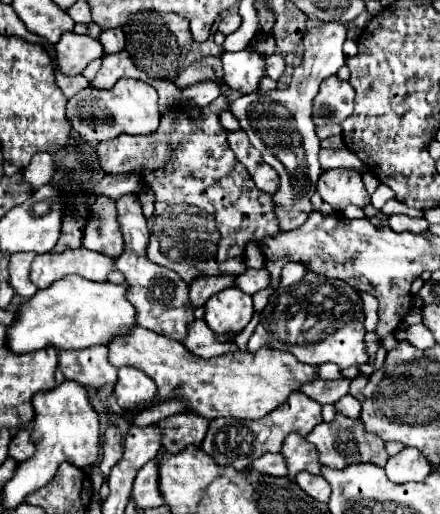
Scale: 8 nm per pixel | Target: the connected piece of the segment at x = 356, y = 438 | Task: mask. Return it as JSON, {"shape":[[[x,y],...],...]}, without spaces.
{"shape":[[[336,414],[336,418],[332,422],[328,422],[328,424],[322,422],[320,426],[316,426],[312,430],[312,434],[306,436],[306,440],[316,446],[320,462],[328,468],[342,470],[344,466],[348,466],[352,462],[372,462],[376,466],[384,466],[388,460],[388,454],[384,450],[384,442],[374,434],[362,434],[362,432],[366,432],[366,430],[364,430],[364,424],[360,420],[348,418],[344,414]]]}

